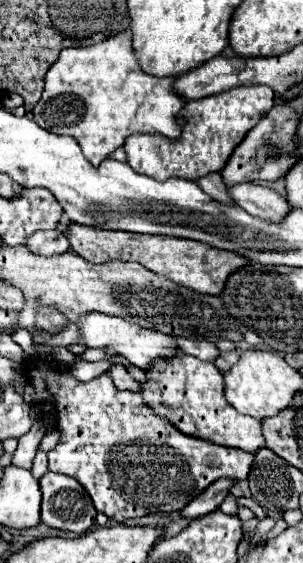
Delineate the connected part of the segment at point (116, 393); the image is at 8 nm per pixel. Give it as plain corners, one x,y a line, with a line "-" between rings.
30,356
22,364
28,368
28,382
36,390
37,407
42,411
45,411
45,407
54,407
60,440
56,448
48,452
50,470
76,478
92,496
96,510
104,512
110,520
126,522
156,512
180,512
218,478
244,480
250,472
254,454
236,448
224,448
206,440
196,440
194,436
184,436
178,432
178,428
172,428
168,420
156,416
152,408
144,404
140,394
118,390
108,374
92,378
90,382
78,382
58,360
40,360
38,356

